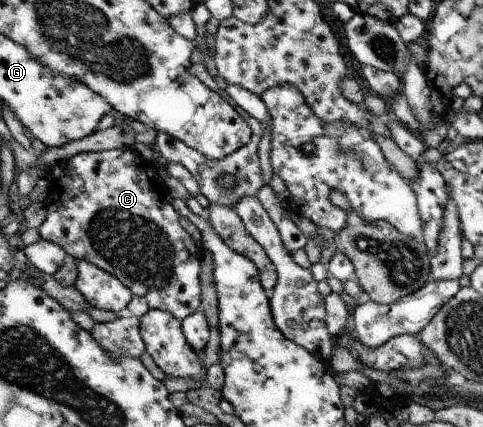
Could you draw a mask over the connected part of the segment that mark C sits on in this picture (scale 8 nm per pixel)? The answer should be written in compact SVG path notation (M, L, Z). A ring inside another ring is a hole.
M131 148L89 151L55 162L47 178L50 182L46 200L48 213L39 227L42 239L58 244L79 261L90 262L115 275L135 295L145 297L151 309L170 312L180 320L199 311L199 248L182 226L163 174L153 160L143 158Z

